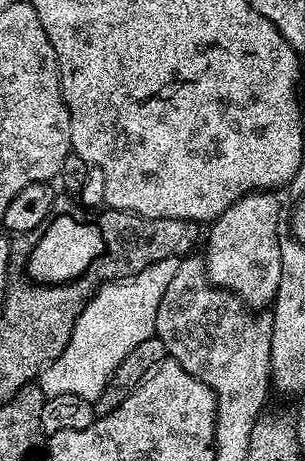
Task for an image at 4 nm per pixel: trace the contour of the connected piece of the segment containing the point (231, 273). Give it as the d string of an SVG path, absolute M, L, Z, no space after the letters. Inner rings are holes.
M255 190L242 196L224 214L220 214L209 225L210 237L205 237L204 259L206 261L206 276L217 288L224 288L227 292L233 292L243 304L254 310L262 310L273 305L274 296L280 286L282 277L282 241L278 236L278 200L273 191Z

